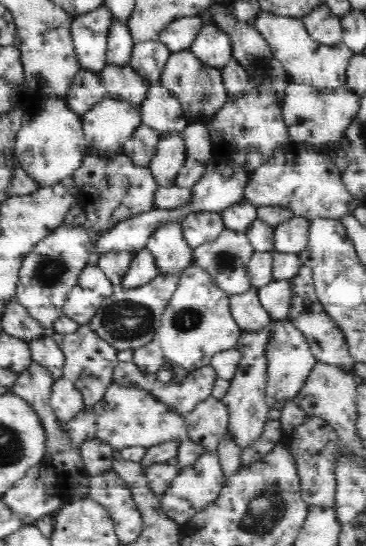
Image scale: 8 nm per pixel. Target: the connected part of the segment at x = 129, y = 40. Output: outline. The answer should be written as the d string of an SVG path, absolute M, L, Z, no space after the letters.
M113 21L111 33L109 33L106 67L118 67L119 69L130 67L135 44L131 30L118 21Z

